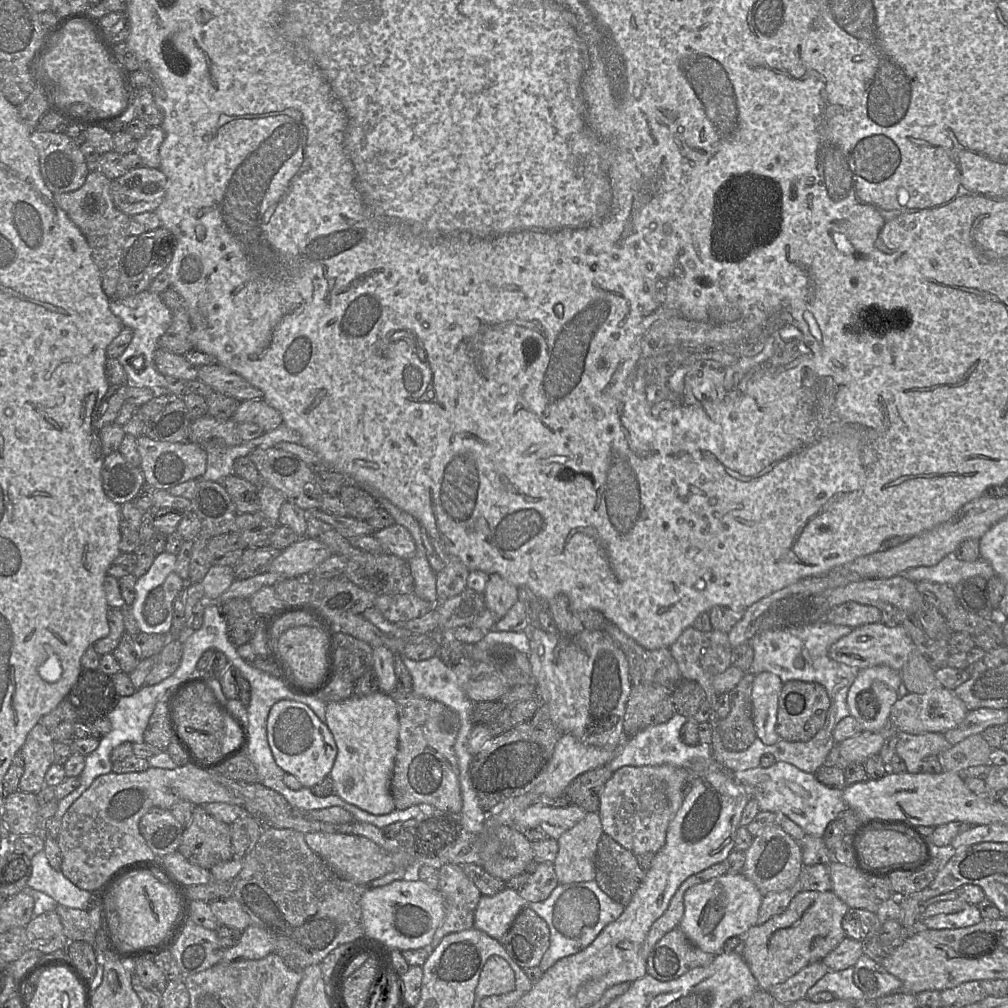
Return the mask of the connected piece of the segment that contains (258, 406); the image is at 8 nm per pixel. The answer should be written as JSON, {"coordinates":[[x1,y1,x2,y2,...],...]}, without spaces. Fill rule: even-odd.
{"coordinates":[[263,398,240,402,231,419,238,424,257,424,264,432,275,430,284,423,280,412,269,405]]}

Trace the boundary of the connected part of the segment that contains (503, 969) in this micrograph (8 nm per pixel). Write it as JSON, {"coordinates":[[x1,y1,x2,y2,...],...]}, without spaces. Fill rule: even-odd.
{"coordinates":[[499,956,487,959,478,980,478,999,492,995,502,995,514,990,515,974,509,964]]}

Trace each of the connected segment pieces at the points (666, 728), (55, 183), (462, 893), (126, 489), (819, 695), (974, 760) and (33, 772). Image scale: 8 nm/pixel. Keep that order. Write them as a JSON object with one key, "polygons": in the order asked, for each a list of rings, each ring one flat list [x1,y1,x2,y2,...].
{"polygons":[[[675,712,667,722,642,729,628,739,625,739,620,751,609,763,606,764,606,766,612,772,623,766,640,767,670,764,676,767,682,767,693,760,712,758,710,744,697,743,695,745,687,745,680,740,679,730,687,719,688,718,684,715]],[[31,130,42,178,53,194,81,188,89,174,86,159,66,133]],[[444,864,439,869,438,890,443,896,445,915,431,943,424,947,430,955,444,936,474,927,474,913,482,896,461,865]],[[119,451,104,457,101,481,105,495,117,505,131,502,145,484,140,467,127,462]],[[790,680,783,683,778,696,775,731,788,742,806,742,813,738,826,721,830,700,826,689,819,683]],[[974,734,938,755,943,771,959,773,970,766,990,764,993,748,981,734]],[[37,723,27,734,20,754,24,772,20,778,19,791,37,793,45,786,45,775,54,763,54,740,48,729]]]}

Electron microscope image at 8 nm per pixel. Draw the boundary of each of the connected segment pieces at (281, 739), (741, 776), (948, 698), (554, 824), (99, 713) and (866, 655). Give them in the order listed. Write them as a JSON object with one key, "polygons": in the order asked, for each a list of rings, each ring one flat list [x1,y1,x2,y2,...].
{"polygons":[[[284,699,276,702,268,715,267,738,276,764,295,776,305,788,313,788,330,775,338,747,326,723,304,703]],[[776,761,768,768,759,766,730,773,737,782,746,786,750,796,756,799,760,811,784,815,806,834,815,837,823,837,828,824,848,807,842,797,843,789,829,788,816,779,815,773,804,772,787,762]],[[937,687,926,693,909,692,903,697,899,697,891,708,889,718,899,732,913,735,926,732,944,734,957,727,964,720,967,713,968,709,964,702,952,690]],[[533,804,516,817,513,826,541,829,550,839,557,840,564,832,586,816,586,811,570,804,566,807,550,807]],[[83,669,67,699,74,707,76,721,96,723,115,709,121,696,116,691,113,675,96,669]],[[878,622,852,628,850,633,830,646,828,656,837,662,858,669,885,665,900,672,913,649,913,641,901,626,889,622]]]}

